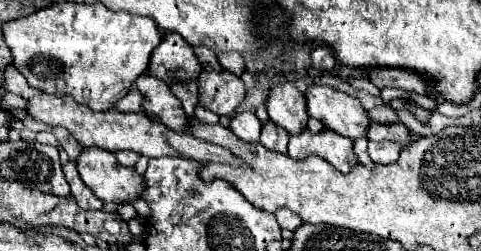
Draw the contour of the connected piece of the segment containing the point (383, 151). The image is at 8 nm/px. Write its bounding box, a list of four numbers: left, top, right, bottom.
[368,140,400,164]

